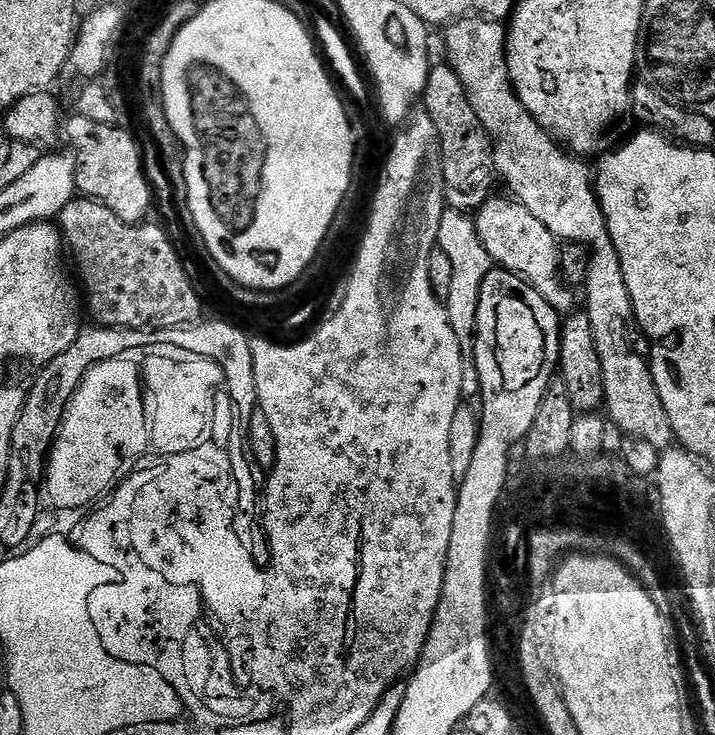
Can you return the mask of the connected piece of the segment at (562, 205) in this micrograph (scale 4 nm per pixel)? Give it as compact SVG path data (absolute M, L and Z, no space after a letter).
M473 14L471 16L466 16L462 20L451 21L443 29L444 32L444 48L448 51L448 56L446 56L446 63L454 70L454 74L458 74L458 78L462 78L462 90L466 94L466 98L470 102L470 106L474 106L474 114L478 114L478 122L482 122L482 126L488 135L492 137L492 147L496 149L496 166L498 169L499 179L505 180L508 183L508 188L513 197L519 200L520 203L526 206L526 210L530 210L530 214L534 214L534 218L538 218L538 222L542 222L542 226L546 226L546 230L550 230L553 236L556 237L557 241L567 242L573 240L579 244L585 246L590 246L591 251L594 255L589 259L588 266L586 269L586 284L588 280L588 305L586 305L586 311L588 317L590 318L590 326L594 326L594 342L598 342L598 358L602 358L602 378L604 379L604 404L608 412L606 411L606 416L609 421L612 421L621 428L624 436L634 436L642 438L651 445L655 446L659 450L667 450L673 447L674 437L672 435L672 427L670 426L670 414L666 414L666 406L662 406L662 398L658 394L658 386L654 386L654 378L652 377L652 369L650 367L649 361L644 360L639 356L638 353L632 349L632 340L628 337L628 327L633 327L634 317L632 315L632 303L630 302L630 290L626 290L626 278L622 278L622 262L618 258L616 253L616 247L612 244L612 239L608 233L608 224L604 220L604 212L600 208L600 201L597 197L596 190L594 187L593 177L590 175L590 168L587 168L583 164L583 159L577 158L575 155L569 154L562 147L560 141L555 140L552 135L550 135L540 123L532 117L531 114L526 110L526 106L522 106L522 102L516 97L516 91L512 85L512 79L508 73L508 50L506 47L506 28L503 23L499 20L493 20L491 18L481 18L479 15Z

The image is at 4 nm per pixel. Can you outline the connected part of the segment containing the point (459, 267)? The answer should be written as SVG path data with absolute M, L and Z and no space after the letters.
M445 207L442 222L438 222L436 243L442 250L446 250L446 255L450 257L450 262L454 265L454 283L450 285L446 307L450 326L454 326L454 334L458 337L458 346L462 349L462 397L465 401L472 402L480 395L480 379L476 365L478 302L482 294L482 282L486 282L486 274L492 271L494 261L490 258L476 229L475 219L463 208Z

